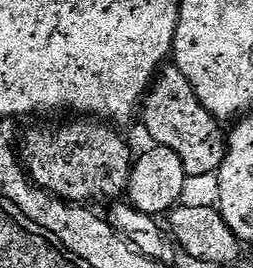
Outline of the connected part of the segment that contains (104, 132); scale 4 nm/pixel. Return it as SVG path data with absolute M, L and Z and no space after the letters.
M86 117L70 119L70 122L64 124L59 131L48 125L30 128L22 139L22 153L20 149L20 159L27 172L27 176L30 177L31 182L38 188L43 189L51 196L59 197L68 203L90 203L86 201L102 201L104 199L108 199L107 201L114 201L121 198L118 196L121 194L123 196L129 188L130 172L133 169L134 155L131 155L127 143L112 128L114 127L111 124L102 122L98 119L89 119Z

